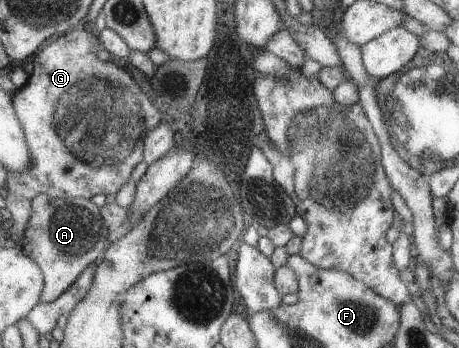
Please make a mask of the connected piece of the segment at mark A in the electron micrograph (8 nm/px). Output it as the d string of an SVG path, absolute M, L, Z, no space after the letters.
M40 194L32 198L27 230L16 244L42 270L44 287L40 302L57 300L90 264L98 262L110 245L108 229L99 207L86 198L51 198Z

